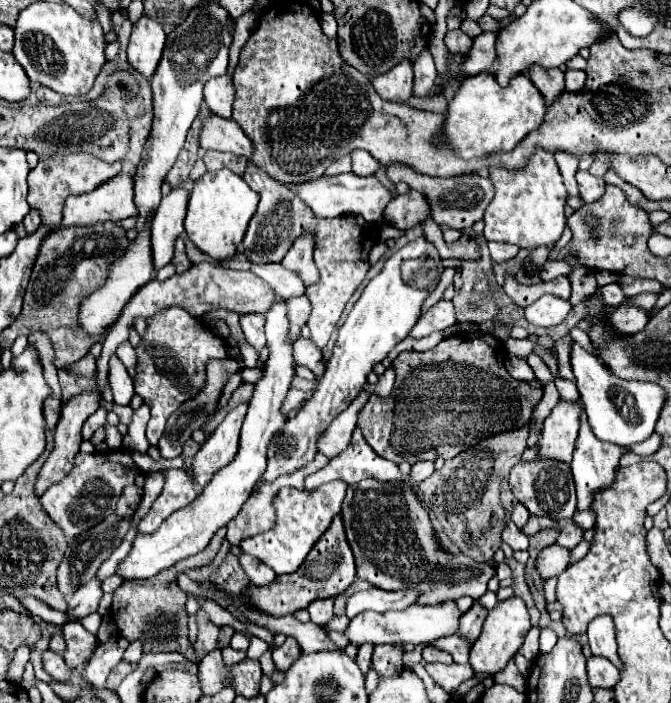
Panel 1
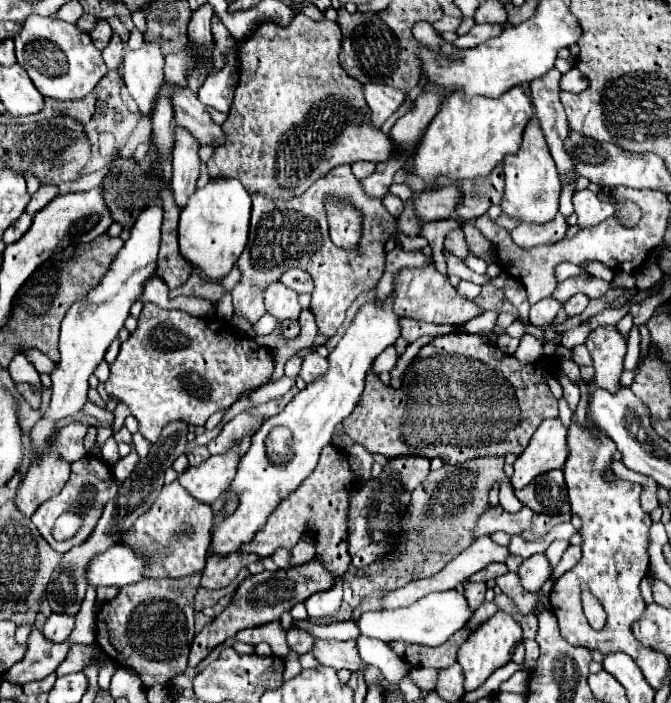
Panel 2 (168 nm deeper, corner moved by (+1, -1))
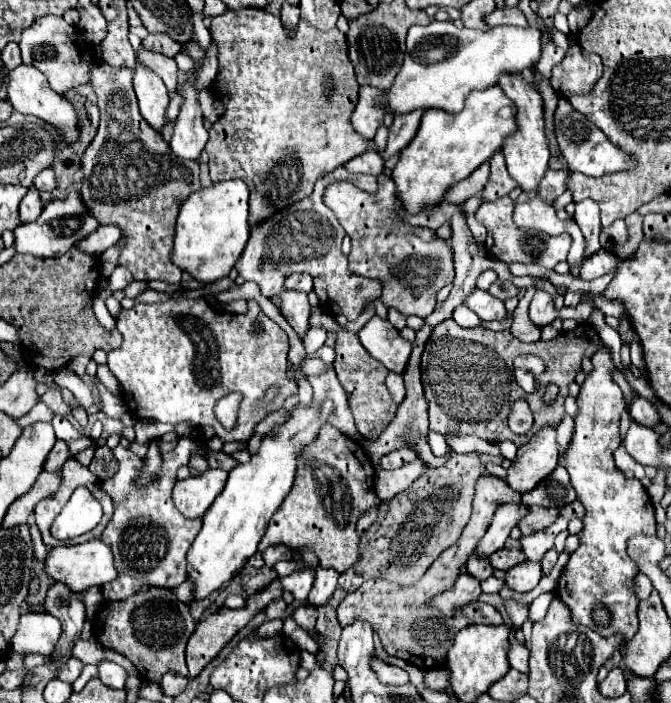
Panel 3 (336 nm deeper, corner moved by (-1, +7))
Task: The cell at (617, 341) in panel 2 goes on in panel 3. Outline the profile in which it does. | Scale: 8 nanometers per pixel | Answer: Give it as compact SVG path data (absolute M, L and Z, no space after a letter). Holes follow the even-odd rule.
M607 347L597 351L591 361L593 371L587 375L585 383L581 385L581 395L577 397L579 415L575 419L575 435L567 455L559 459L559 463L569 471L577 499L587 509L587 515L583 519L585 527L579 533L581 545L569 557L559 577L557 595L571 609L577 623L597 631L603 637L621 631L625 641L629 641L635 635L635 611L639 605L631 585L639 569L627 555L627 541L637 533L655 535L655 511L641 481L627 479L613 461L613 453L621 443L619 415L627 407L621 389L611 379L611 371L615 369L611 351ZM597 603L609 611L609 625L605 627L597 625L593 619L593 609Z

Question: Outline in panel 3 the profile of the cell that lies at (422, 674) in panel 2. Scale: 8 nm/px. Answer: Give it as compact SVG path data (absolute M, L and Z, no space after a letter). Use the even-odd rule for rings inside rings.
M379 659L371 661L371 667L373 667L373 671L375 671L375 675L379 677L381 683L387 683L387 685L403 685L403 683L409 681L409 675L403 669L395 667L395 665L385 665Z

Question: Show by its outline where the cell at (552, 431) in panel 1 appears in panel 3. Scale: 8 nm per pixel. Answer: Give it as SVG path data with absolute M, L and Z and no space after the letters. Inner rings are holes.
M545 427L529 441L529 445L517 451L517 457L507 469L503 481L515 493L521 495L529 493L537 487L537 483L541 483L549 473L555 471L557 459L559 459L559 451L557 451L555 429Z

